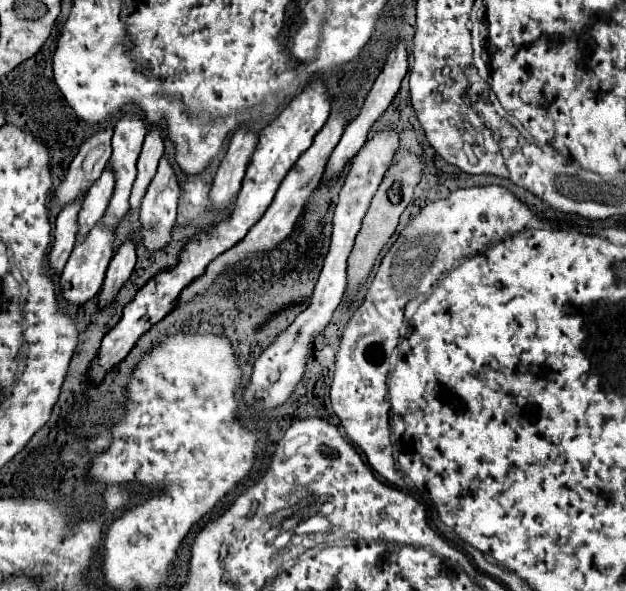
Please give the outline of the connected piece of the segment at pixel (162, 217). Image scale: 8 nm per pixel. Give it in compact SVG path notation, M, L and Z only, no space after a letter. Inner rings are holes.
M163 156L141 204L141 234L145 248L161 250L171 240L179 196L181 188L177 176L169 164L169 158Z

